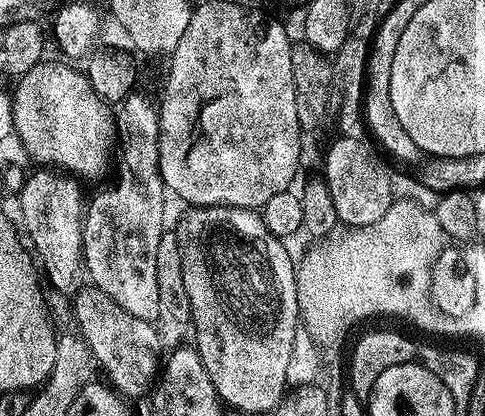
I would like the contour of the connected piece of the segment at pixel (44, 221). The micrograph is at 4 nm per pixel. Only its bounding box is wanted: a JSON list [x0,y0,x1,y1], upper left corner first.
[20,167,86,295]

